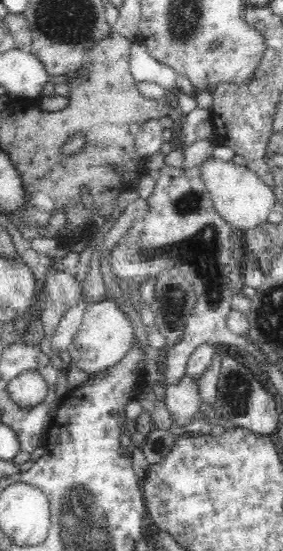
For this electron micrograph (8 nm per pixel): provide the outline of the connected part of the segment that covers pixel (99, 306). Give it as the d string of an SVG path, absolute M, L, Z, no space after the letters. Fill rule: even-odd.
M106 295L106 298L97 303L90 303L85 310L80 330L68 346L71 356L71 367L85 373L100 373L102 370L114 367L131 348L134 342L134 326L126 311L118 307L118 301L114 296Z

